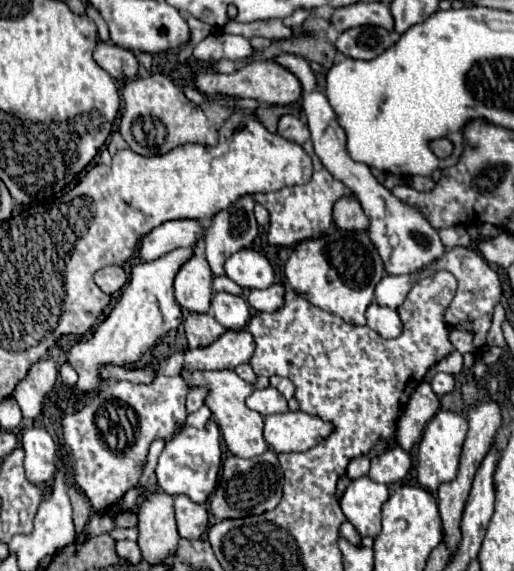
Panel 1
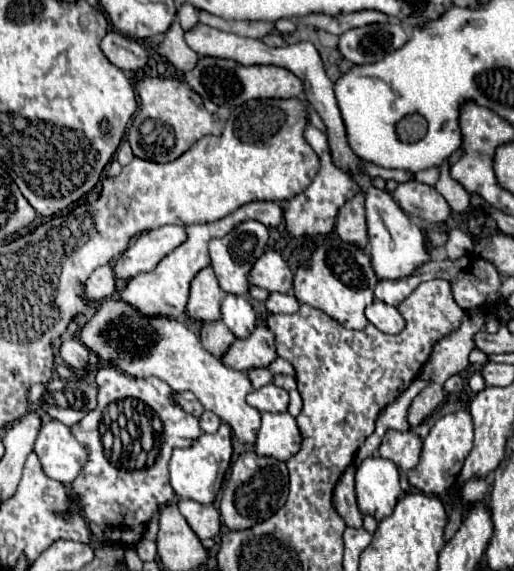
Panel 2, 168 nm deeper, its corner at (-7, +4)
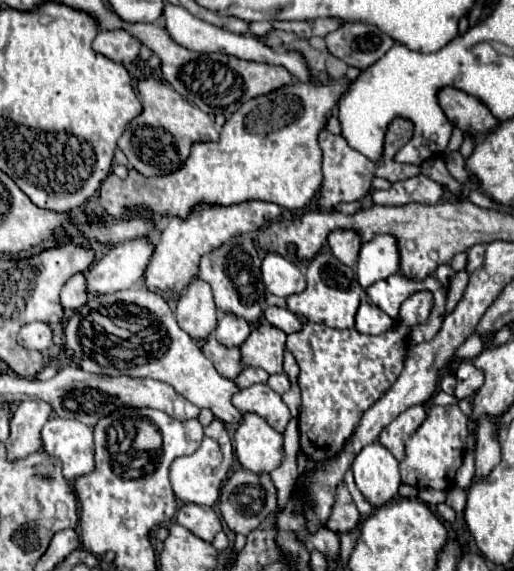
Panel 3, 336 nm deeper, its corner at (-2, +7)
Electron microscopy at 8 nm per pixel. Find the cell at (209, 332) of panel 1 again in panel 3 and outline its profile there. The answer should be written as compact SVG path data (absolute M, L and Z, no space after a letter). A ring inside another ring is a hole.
M210 337L204 347L202 347L204 355L214 363L216 371L226 377L226 379L236 379L242 371L242 357L240 357L240 349L228 349L224 345L220 345L214 337Z

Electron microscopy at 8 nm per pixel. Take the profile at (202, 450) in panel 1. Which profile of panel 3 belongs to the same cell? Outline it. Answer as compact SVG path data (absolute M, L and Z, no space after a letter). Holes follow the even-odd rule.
M214 419L210 425L204 427L204 439L202 439L200 449L190 457L178 457L172 463L172 467L170 467L170 483L172 483L174 495L184 503L212 507L220 497L220 487L226 481L232 463L234 463L232 441L228 437L222 421Z

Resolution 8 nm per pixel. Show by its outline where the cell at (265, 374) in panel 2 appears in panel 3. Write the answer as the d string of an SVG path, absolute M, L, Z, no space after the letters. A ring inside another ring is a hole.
M244 367L242 373L234 379L234 383L236 383L238 389L246 389L246 387L250 387L250 385L254 385L254 383L266 383L268 377L270 377L270 375L268 375L264 369Z

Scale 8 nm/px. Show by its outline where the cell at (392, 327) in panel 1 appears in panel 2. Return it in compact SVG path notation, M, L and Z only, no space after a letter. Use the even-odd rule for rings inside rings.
M375 300L367 310L365 310L367 320L377 326L385 334L399 334L405 328L405 320L401 312L395 306L383 304L381 300Z

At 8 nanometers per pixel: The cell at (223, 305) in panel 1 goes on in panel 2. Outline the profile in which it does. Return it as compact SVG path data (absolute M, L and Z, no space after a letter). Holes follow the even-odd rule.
M225 296L221 304L221 320L237 338L247 338L255 330L257 318L247 296Z

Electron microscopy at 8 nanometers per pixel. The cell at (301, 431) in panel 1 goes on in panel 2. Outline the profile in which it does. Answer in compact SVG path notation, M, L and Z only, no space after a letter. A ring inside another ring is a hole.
M289 412L261 414L261 428L257 432L255 452L261 456L273 456L277 460L289 460L299 452L303 436L295 418Z

